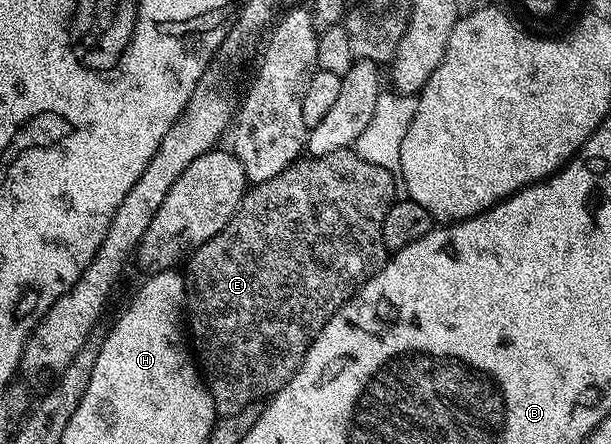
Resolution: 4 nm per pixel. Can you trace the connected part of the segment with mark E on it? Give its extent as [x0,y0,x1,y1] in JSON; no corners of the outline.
[184,149,395,416]

